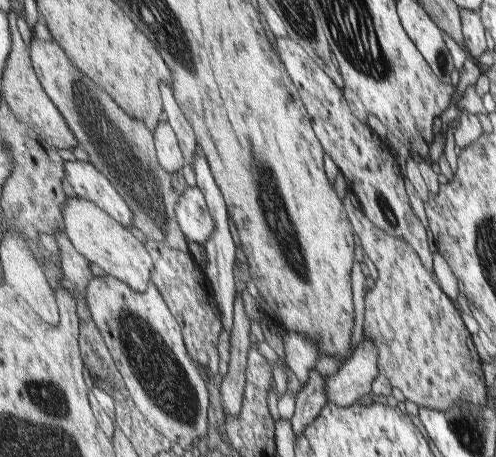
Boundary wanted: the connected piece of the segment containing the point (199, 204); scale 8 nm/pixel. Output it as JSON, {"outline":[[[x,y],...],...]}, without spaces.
{"outline":[[[187,187],[175,205],[176,220],[187,241],[204,246],[215,228],[207,201],[199,187]]]}

